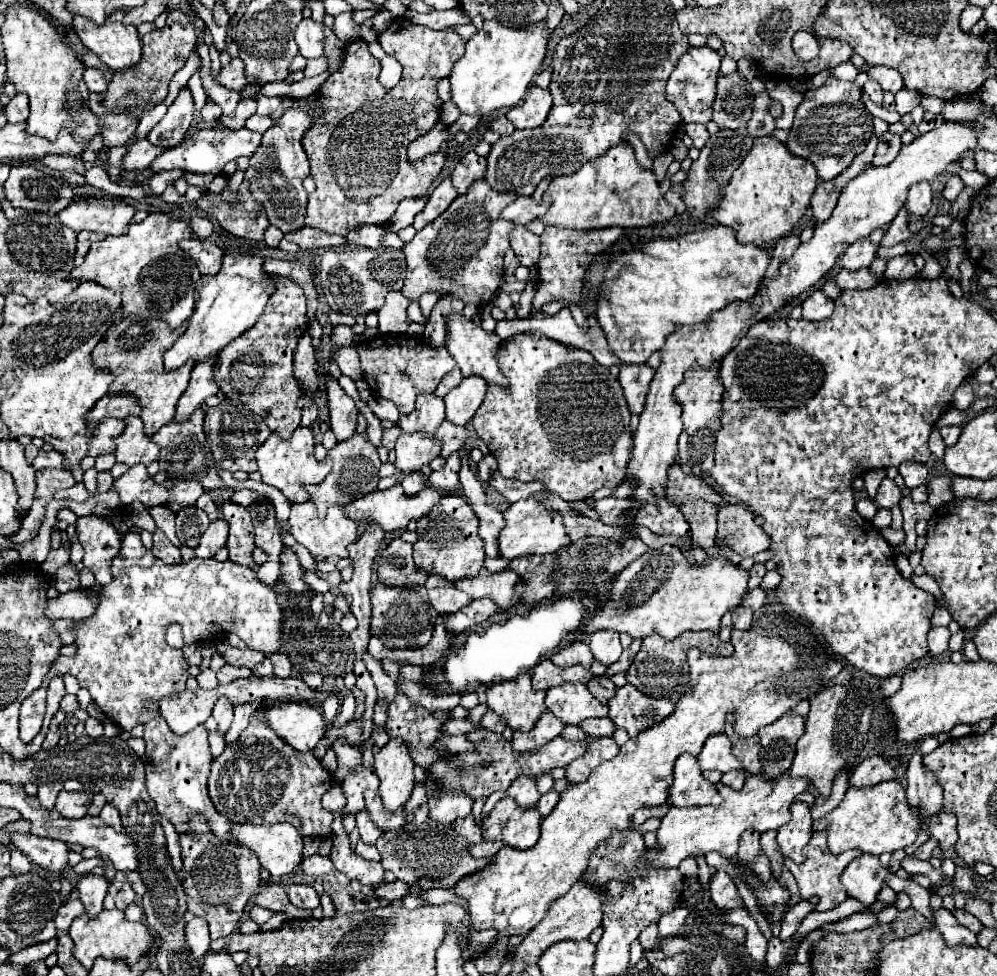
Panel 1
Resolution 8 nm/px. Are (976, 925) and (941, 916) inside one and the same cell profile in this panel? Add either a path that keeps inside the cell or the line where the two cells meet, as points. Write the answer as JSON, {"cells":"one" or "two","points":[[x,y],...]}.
{"cells":"two","points":[[952,911],[954,913],[954,916],[958,919],[958,922],[961,922],[966,928],[968,928],[968,930],[971,930],[972,932],[978,934]]}

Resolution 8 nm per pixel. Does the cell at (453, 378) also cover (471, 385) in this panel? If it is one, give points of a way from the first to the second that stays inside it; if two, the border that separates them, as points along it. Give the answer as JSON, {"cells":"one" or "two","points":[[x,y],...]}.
{"cells":"two","points":[[444,399],[444,396],[452,388],[460,385],[463,377]]}

